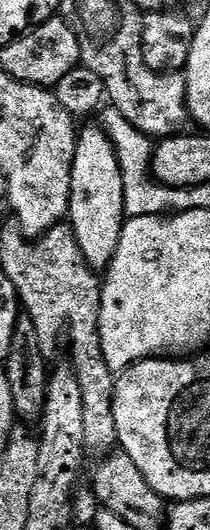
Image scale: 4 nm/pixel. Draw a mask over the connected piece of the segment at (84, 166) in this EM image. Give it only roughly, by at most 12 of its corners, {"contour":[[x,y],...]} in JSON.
{"contour":[[82,128],[69,226],[92,271],[121,241],[123,170],[112,136]]}

